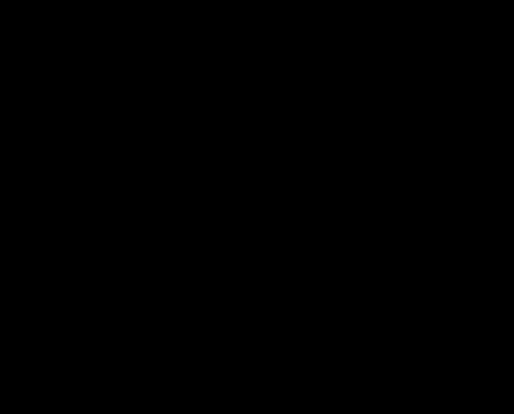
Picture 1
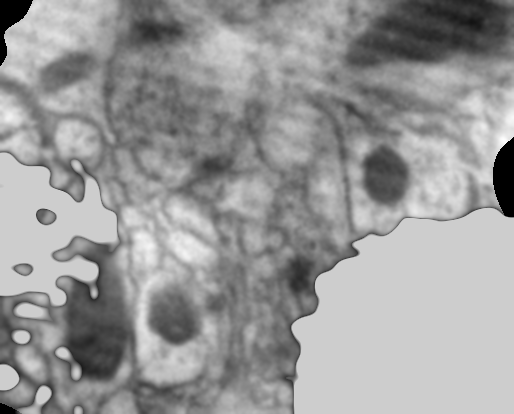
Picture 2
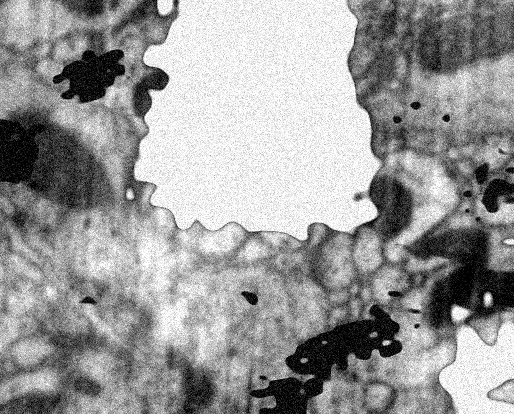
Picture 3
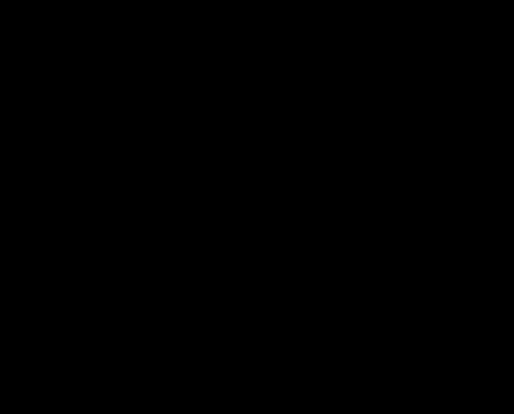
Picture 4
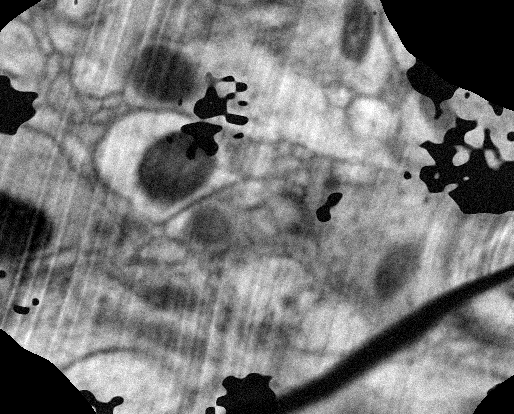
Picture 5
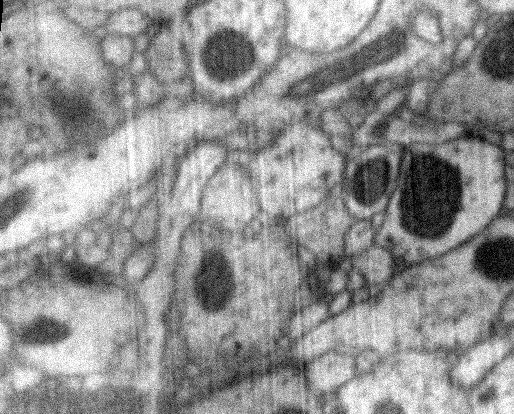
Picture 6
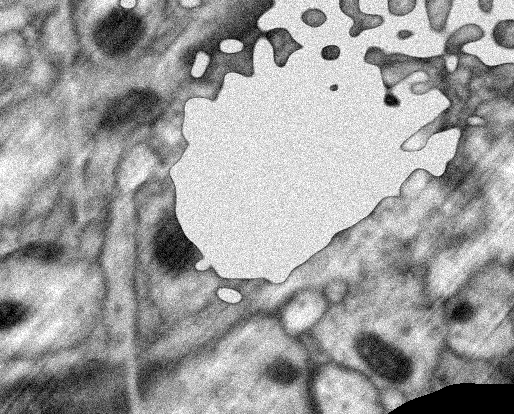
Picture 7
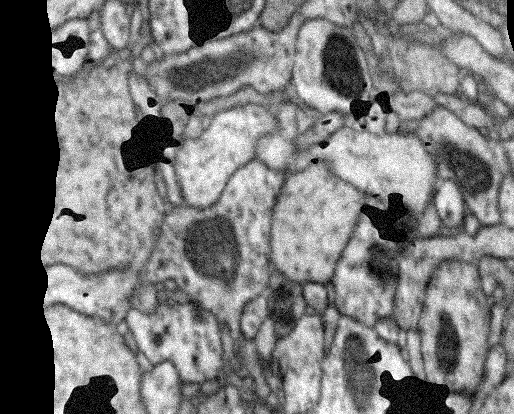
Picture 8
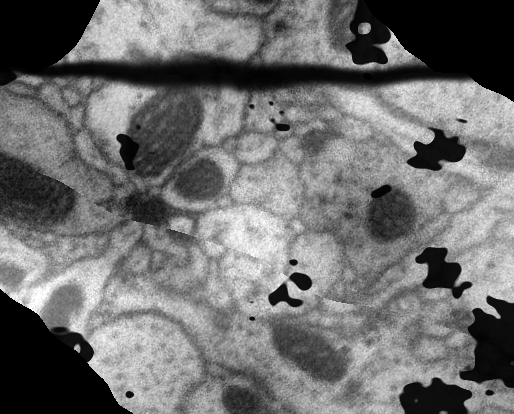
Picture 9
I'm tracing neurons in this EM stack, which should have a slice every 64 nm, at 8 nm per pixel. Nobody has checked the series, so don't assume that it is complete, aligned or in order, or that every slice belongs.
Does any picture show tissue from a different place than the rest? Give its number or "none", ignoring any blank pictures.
8

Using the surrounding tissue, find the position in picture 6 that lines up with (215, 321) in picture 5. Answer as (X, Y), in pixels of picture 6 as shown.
(313, 114)

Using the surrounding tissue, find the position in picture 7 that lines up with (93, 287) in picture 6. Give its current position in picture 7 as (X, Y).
(54, 263)

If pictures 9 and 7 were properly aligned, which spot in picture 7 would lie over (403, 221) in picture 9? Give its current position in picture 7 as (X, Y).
(163, 263)

